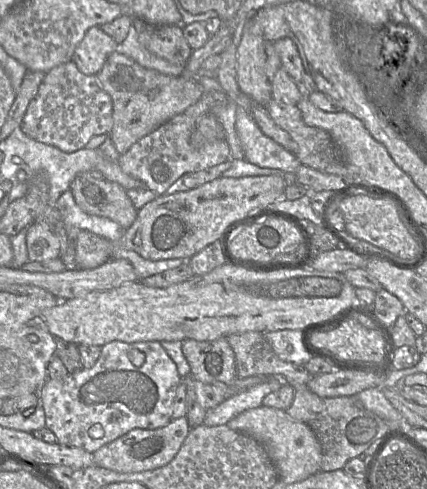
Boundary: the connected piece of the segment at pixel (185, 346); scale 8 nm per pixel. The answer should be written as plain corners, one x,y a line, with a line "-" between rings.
227,338
214,341
182,341
182,352
191,368
191,376
204,384
220,381
232,385
236,377
235,354

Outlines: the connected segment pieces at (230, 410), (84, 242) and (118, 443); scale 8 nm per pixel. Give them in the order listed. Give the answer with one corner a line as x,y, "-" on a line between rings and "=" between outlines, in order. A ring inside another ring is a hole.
267,378
249,390
230,396
215,408
207,410
204,424
211,427
227,424
245,410
262,406
264,397
280,389
283,384
286,384
284,378
=
81,230
75,240
77,268
94,269
112,258
115,244
92,232
=
186,416
154,430
133,429
94,452
94,464
120,473
143,472
163,467
177,455
189,432
190,426

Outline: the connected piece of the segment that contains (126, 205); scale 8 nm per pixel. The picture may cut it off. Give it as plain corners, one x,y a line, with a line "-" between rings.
81,172
73,179
70,190
77,205
89,215
109,218
125,230
136,220
138,210
126,190
115,182

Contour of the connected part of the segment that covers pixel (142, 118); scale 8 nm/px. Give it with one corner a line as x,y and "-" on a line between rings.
119,50
109,55
96,78
112,100
113,127
109,136
119,154
126,153
141,138
183,113
203,95
195,77
170,76
144,68

